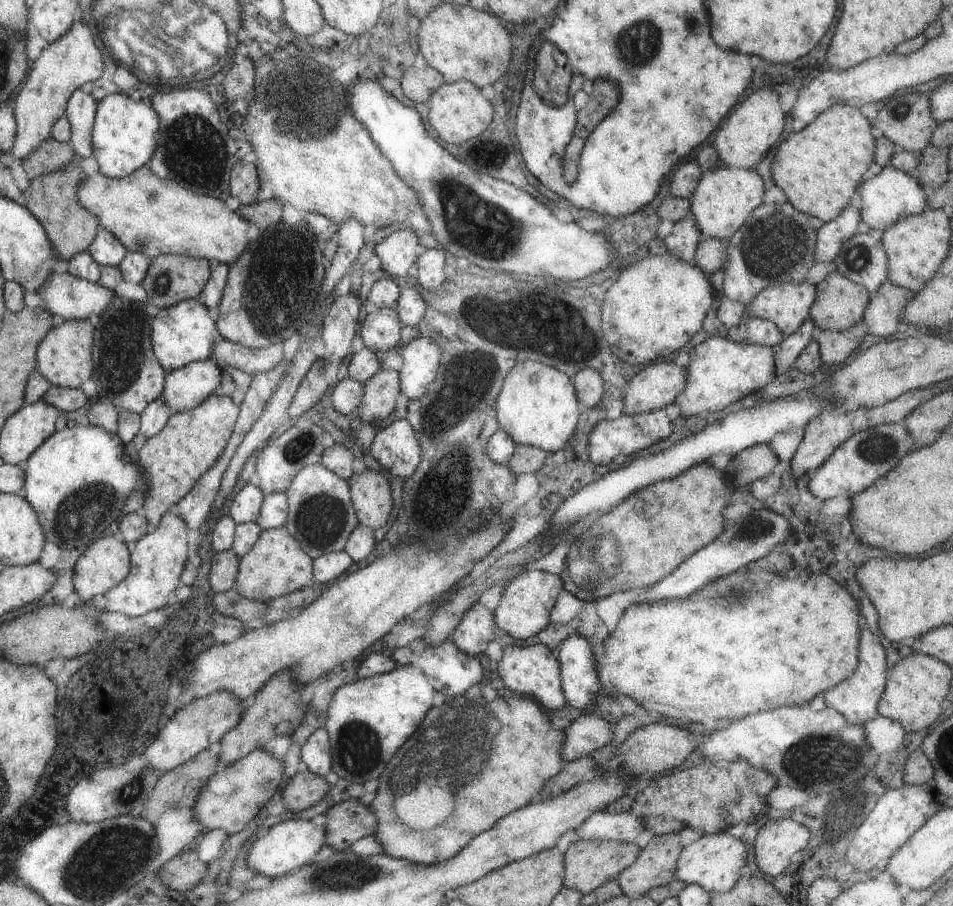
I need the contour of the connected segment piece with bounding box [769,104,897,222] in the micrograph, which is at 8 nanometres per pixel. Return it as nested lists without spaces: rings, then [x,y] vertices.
[[[836,104],[775,146],[769,174],[773,184],[787,196],[787,202],[797,212],[827,222],[851,202],[852,194],[862,181],[862,174],[869,163],[886,167],[896,151],[894,144],[886,138],[872,136],[871,124],[860,109]]]

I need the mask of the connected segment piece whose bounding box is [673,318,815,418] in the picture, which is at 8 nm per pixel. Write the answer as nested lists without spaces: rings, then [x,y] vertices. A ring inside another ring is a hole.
[[[806,318],[792,335],[783,338],[775,348],[741,341],[733,342],[726,336],[712,336],[702,340],[687,354],[687,365],[684,366],[687,370],[685,388],[673,400],[673,404],[679,407],[679,416],[709,416],[749,392],[759,390],[773,375],[787,372],[797,354],[813,340],[813,330],[813,322]]]

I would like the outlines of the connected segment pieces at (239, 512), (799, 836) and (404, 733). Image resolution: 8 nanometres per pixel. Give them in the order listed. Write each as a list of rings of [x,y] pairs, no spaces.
[[[252,481],[243,485],[234,493],[233,500],[229,504],[229,510],[227,510],[229,518],[235,524],[255,522],[259,516],[259,507],[263,502],[263,497],[263,492]]]
[[[791,818],[768,820],[753,840],[753,858],[767,876],[777,876],[788,866],[790,858],[805,846],[809,832]]]
[[[409,666],[396,667],[383,674],[346,681],[333,692],[327,704],[325,724],[312,732],[303,742],[300,748],[301,762],[305,764],[307,771],[321,777],[332,771],[338,778],[361,785],[365,781],[378,778],[389,758],[419,728],[423,717],[433,707],[433,692],[435,688],[429,676]]]

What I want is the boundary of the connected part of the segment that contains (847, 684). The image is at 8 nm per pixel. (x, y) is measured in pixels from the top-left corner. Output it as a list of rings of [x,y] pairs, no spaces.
[[[863,630],[859,636],[859,648],[857,648],[857,664],[845,680],[833,684],[822,692],[825,707],[833,708],[843,716],[847,724],[865,724],[876,714],[876,706],[881,693],[883,692],[885,682],[887,682],[887,670],[885,651],[878,638],[875,638],[873,632]]]

